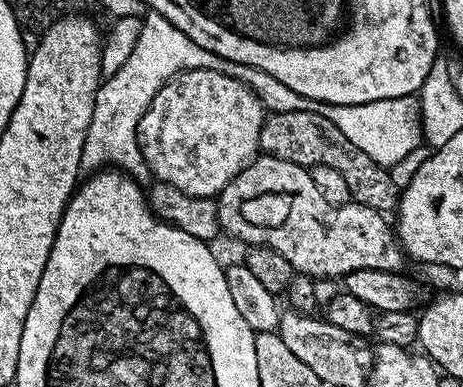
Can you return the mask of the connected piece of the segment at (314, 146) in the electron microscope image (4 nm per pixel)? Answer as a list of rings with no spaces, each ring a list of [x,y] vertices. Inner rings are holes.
[[[280,111],[270,113],[260,127],[259,150],[265,156],[276,159],[288,159],[288,163],[296,163],[311,167],[324,164],[340,171],[344,175],[344,183],[348,183],[348,191],[353,204],[372,207],[383,215],[397,210],[400,188],[392,183],[390,170],[385,165],[376,163],[376,159],[368,159],[356,143],[351,143],[332,123],[332,119],[324,119],[324,115],[312,111]]]

